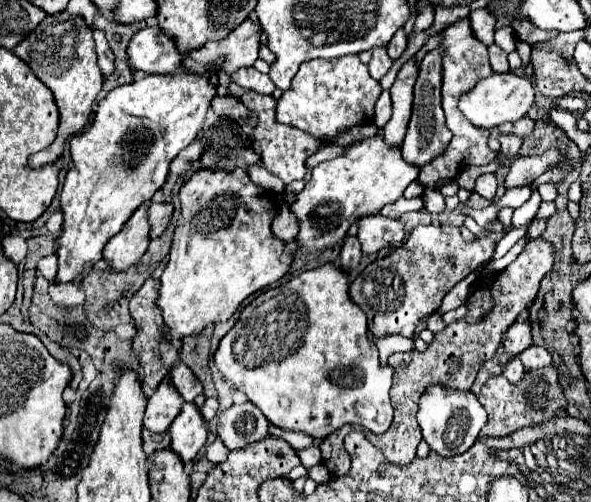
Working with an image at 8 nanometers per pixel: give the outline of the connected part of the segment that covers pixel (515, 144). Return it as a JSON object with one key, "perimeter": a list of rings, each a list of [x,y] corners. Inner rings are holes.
{"perimeter":[[[498,135],[498,141],[502,143],[500,153],[506,155],[506,161],[512,161],[514,155],[518,155],[518,151],[520,151],[522,141],[518,137],[500,137],[500,135]]]}

